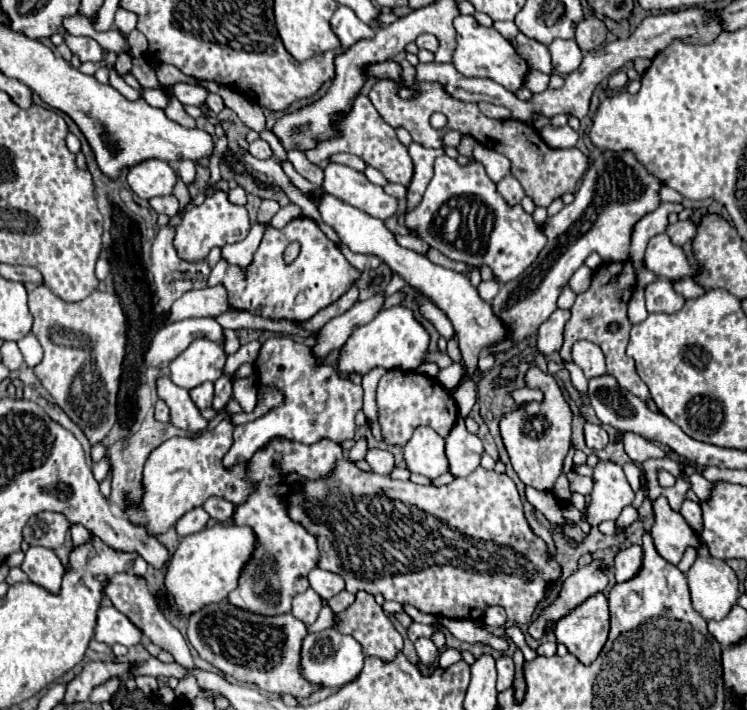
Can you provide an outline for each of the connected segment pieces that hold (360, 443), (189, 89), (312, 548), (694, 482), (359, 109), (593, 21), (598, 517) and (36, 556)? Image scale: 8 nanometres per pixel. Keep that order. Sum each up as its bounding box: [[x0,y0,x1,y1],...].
[[348,438,368,462],[174,84,204,106],[228,438,342,616],[684,472,710,502],[304,94,412,184],[576,16,606,52],[582,460,634,526],[20,546,64,594]]

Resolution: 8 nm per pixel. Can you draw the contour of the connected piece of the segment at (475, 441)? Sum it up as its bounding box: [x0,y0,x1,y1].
[446,418,484,476]

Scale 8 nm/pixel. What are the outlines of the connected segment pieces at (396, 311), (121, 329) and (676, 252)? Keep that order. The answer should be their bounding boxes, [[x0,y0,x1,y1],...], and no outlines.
[[336,306,430,376],[28,286,126,444],[646,234,696,280]]

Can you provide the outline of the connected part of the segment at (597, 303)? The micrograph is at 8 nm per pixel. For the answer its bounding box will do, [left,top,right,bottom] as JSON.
[560,262,648,400]

